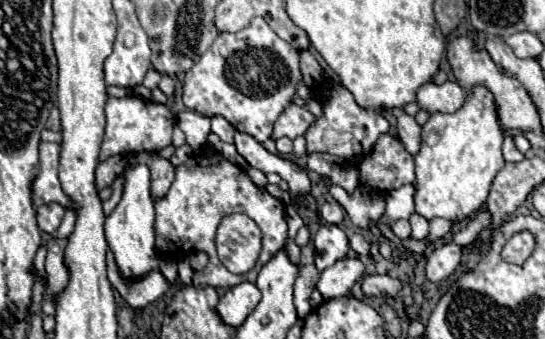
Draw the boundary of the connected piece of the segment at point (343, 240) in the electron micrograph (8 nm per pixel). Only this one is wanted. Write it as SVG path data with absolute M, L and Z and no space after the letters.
M323 224L313 238L315 244L315 266L319 272L347 256L349 240L345 232L335 224Z

